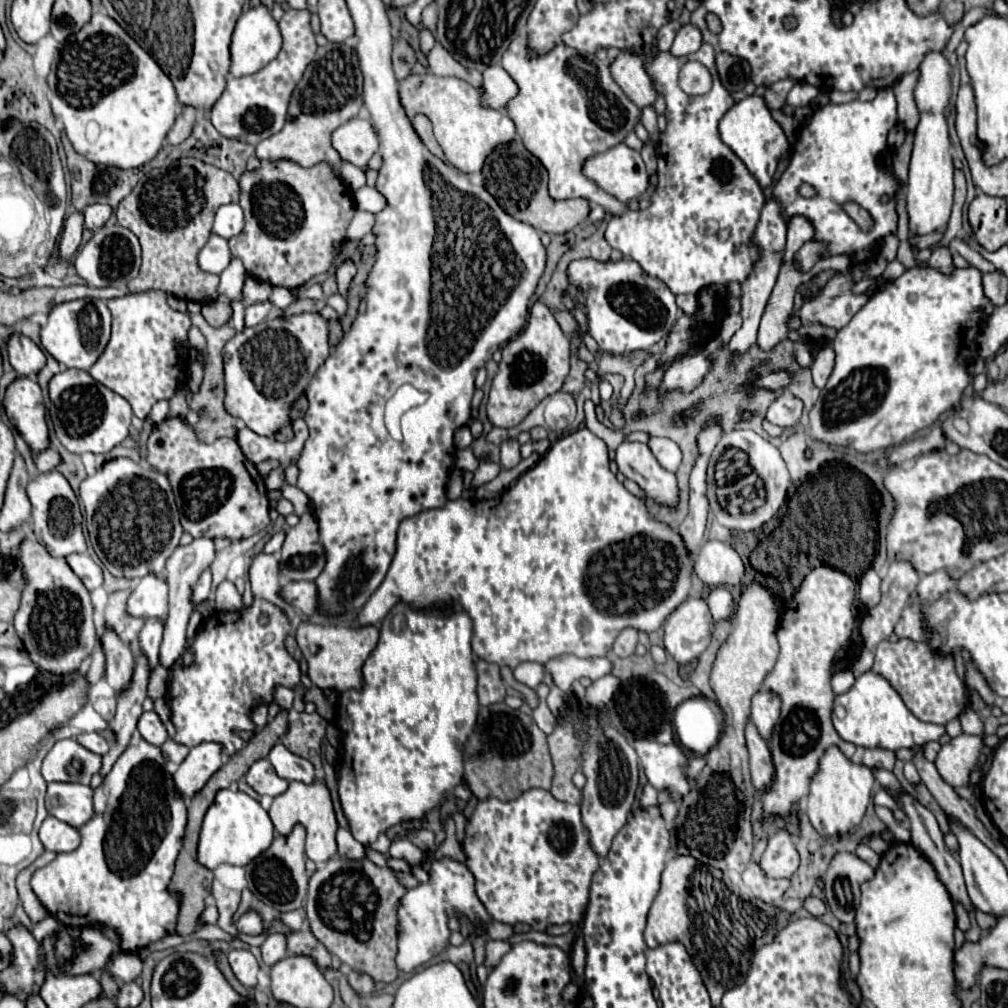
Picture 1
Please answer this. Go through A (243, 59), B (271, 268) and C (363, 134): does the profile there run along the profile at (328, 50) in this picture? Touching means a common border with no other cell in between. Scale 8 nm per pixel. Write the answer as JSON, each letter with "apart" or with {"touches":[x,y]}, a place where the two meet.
{"A":"apart","B":{"touches":[297,162]},"C":{"touches":[334,130]}}

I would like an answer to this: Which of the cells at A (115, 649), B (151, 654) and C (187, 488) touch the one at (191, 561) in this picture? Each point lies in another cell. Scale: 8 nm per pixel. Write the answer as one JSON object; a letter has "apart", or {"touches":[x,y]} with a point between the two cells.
{"A":"apart","B":{"touches":[160,645]},"C":{"touches":[206,537]}}

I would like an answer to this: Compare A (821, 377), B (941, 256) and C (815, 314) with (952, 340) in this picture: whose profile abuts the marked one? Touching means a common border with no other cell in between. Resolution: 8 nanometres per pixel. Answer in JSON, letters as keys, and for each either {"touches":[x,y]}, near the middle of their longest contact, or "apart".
{"A":{"touches":[834,354]},"B":{"touches":[940,270]},"C":{"touches":[854,314]}}

